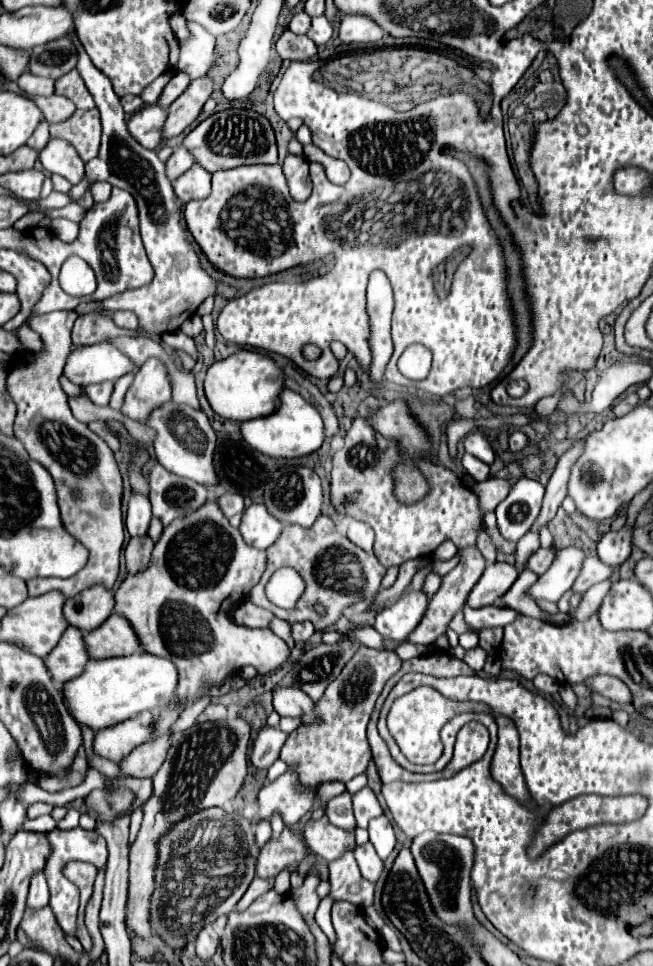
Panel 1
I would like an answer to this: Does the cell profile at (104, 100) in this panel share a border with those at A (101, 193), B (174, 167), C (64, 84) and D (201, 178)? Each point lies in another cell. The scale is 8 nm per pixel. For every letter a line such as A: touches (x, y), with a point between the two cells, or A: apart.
A: touches (104, 181)
B: touches (165, 173)
C: touches (86, 87)
D: touches (175, 193)

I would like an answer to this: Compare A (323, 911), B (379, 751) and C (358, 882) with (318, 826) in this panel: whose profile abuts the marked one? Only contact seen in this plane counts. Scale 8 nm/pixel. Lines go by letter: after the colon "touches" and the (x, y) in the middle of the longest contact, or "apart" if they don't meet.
A: apart
B: apart
C: touches (340, 855)

